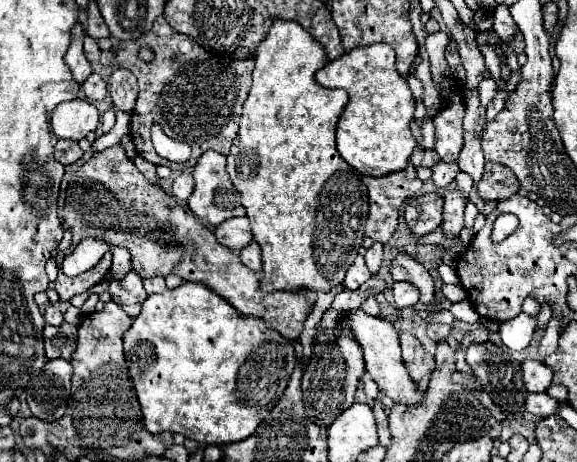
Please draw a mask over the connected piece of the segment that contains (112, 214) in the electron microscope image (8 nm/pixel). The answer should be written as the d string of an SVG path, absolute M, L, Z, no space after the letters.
M120 145L94 153L90 161L72 173L66 189L64 221L72 231L72 245L78 245L86 237L94 237L108 245L128 247L132 253L132 267L144 279L176 273L184 281L204 283L232 303L242 315L262 317L270 329L276 329L286 339L298 339L304 319L316 299L300 291L260 291L260 273L248 271L234 251L216 243L214 233L198 223L196 217L160 185L146 179Z

